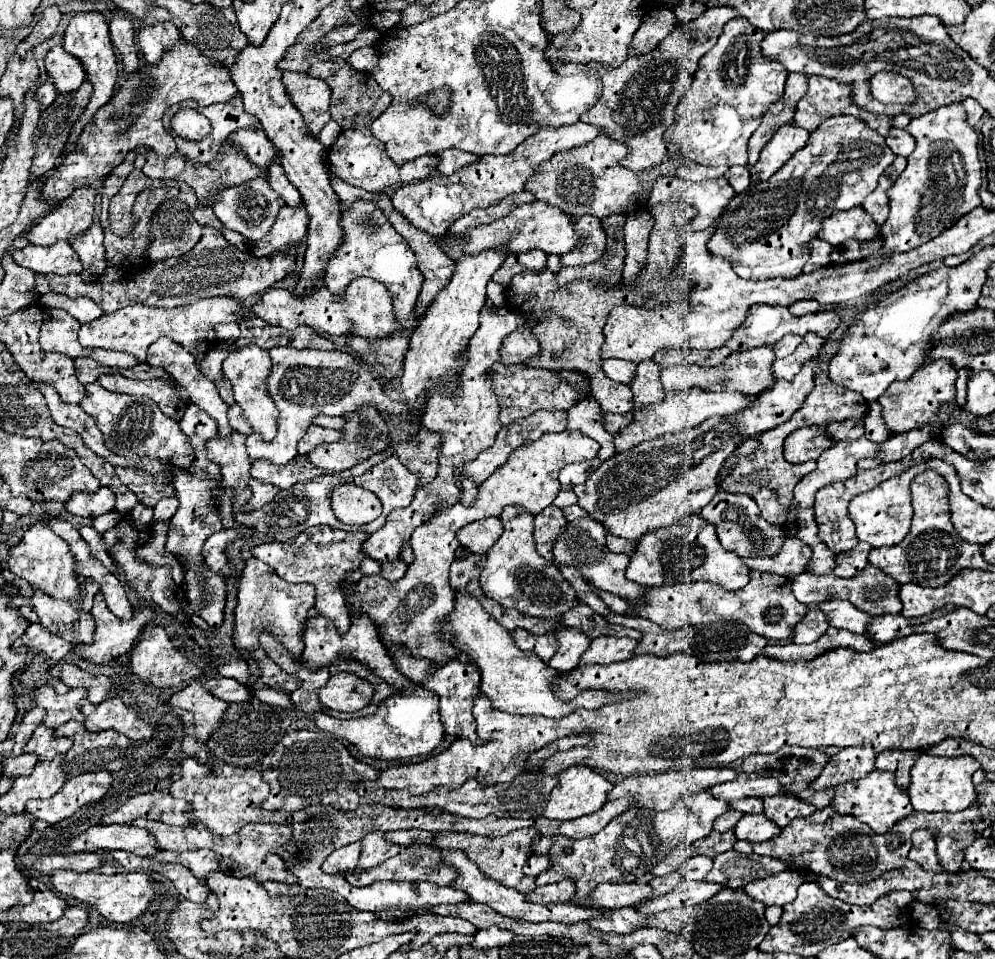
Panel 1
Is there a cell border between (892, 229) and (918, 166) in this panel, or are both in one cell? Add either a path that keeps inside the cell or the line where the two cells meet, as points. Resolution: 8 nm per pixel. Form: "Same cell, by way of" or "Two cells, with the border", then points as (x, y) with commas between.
Same cell, by way of (918, 177)

